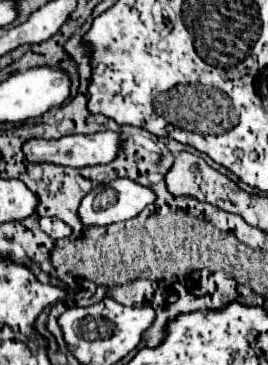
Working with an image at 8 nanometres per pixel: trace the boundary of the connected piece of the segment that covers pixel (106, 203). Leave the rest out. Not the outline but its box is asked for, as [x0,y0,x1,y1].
[80,177,156,225]

